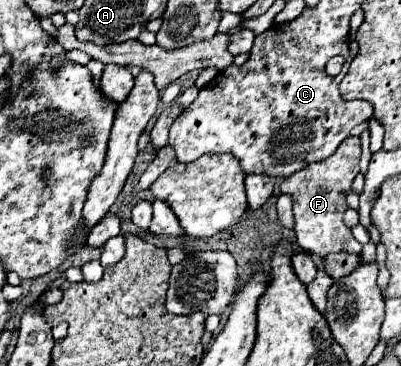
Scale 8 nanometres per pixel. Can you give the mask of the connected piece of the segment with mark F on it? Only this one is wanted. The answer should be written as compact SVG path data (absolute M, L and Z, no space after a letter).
M347 137L341 147L325 161L311 163L305 171L297 171L289 179L281 181L281 193L293 197L293 217L295 217L295 237L297 245L313 255L325 259L329 253L345 251L359 255L362 245L355 240L351 229L343 223L343 213L347 209L347 193L351 191L351 183L359 173L359 157L361 157L361 141L359 137Z

